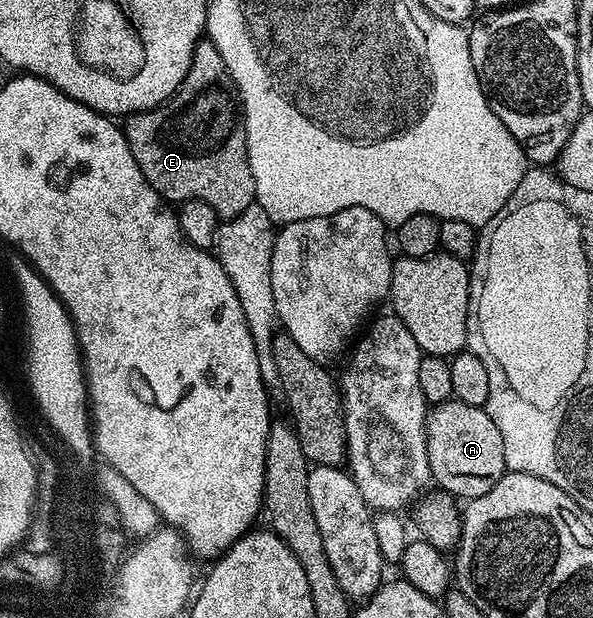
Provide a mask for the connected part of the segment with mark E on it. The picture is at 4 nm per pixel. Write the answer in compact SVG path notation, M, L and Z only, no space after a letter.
M199 41L190 71L178 92L160 107L125 116L124 130L132 157L136 157L136 165L140 165L140 173L144 173L148 185L152 185L158 195L174 205L186 199L199 199L212 207L219 220L229 221L256 201L256 181L252 181L243 118L230 74L224 65L224 57L220 57L214 43Z

